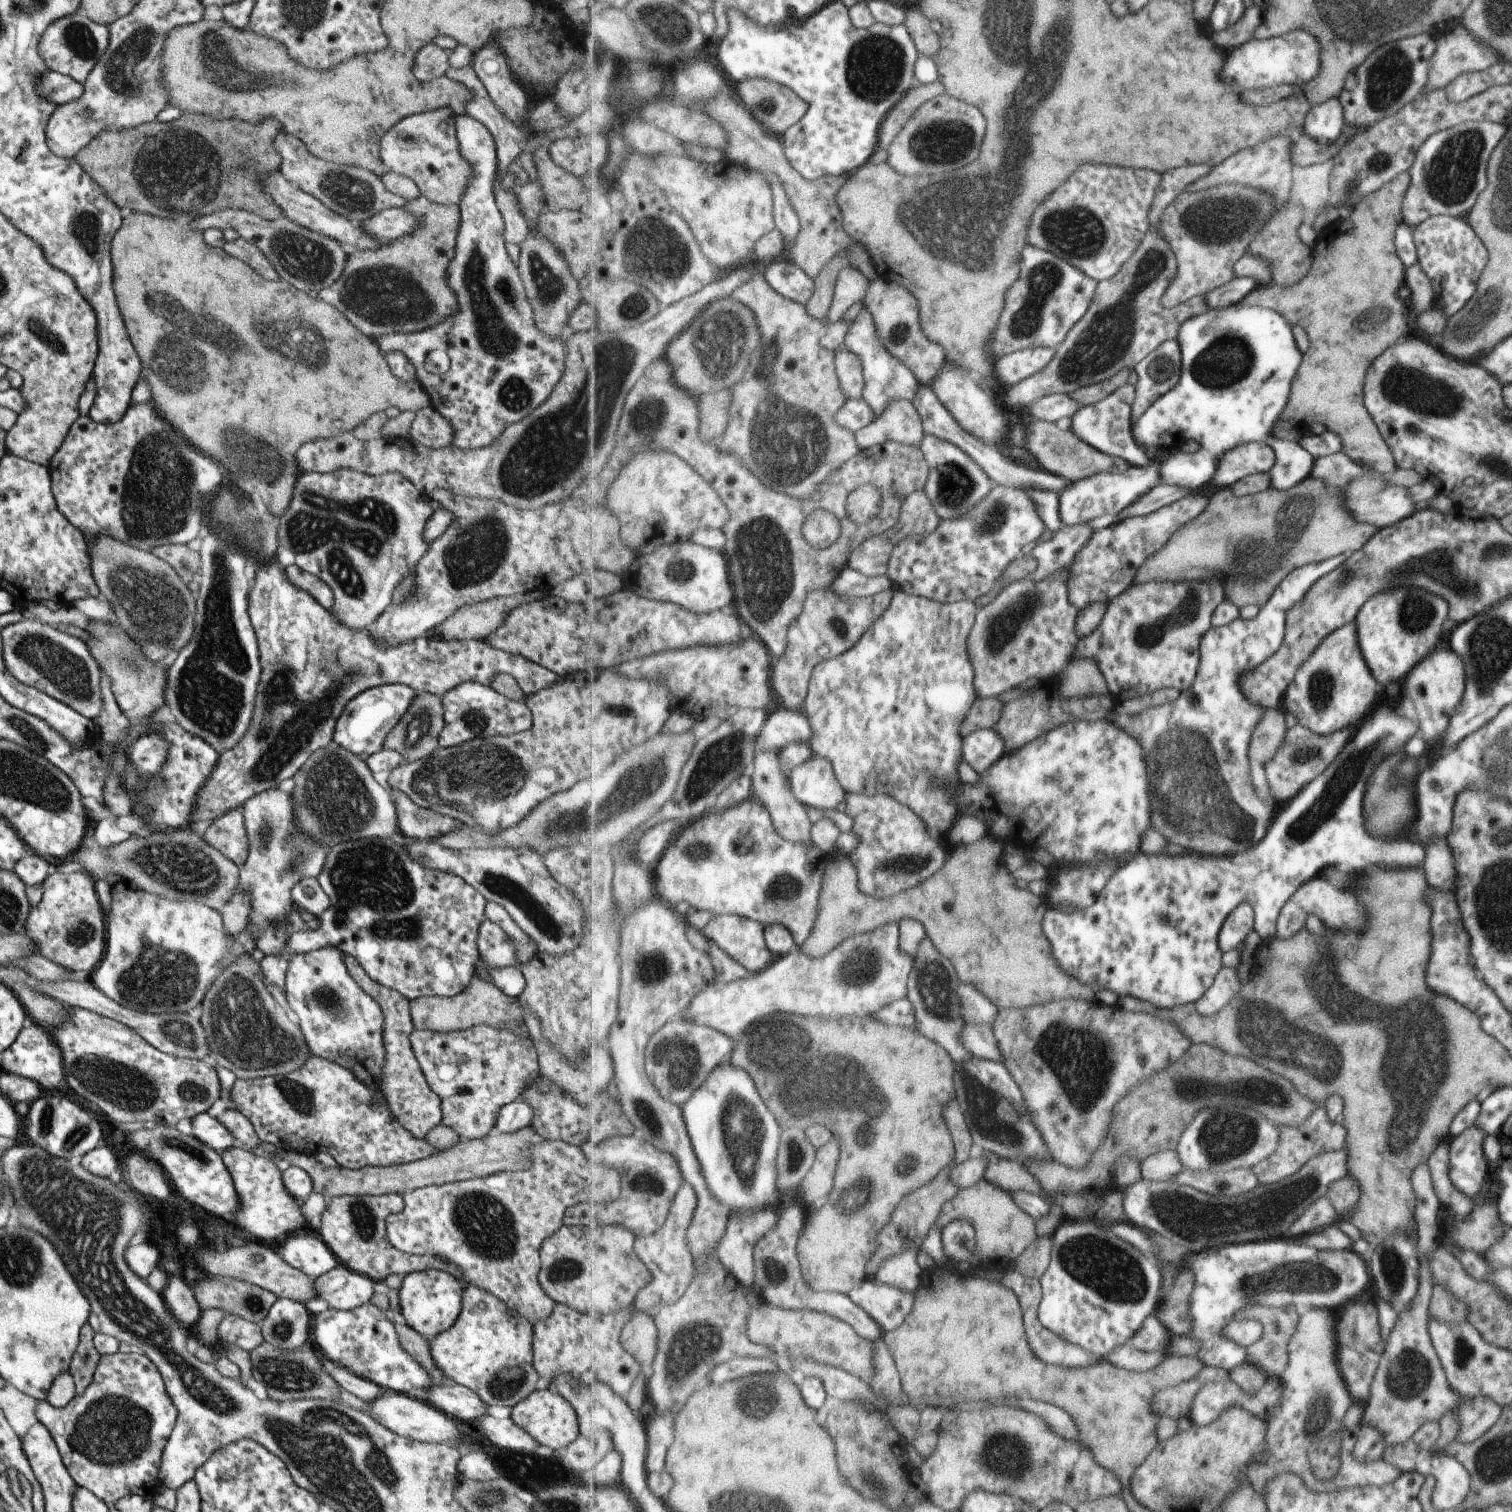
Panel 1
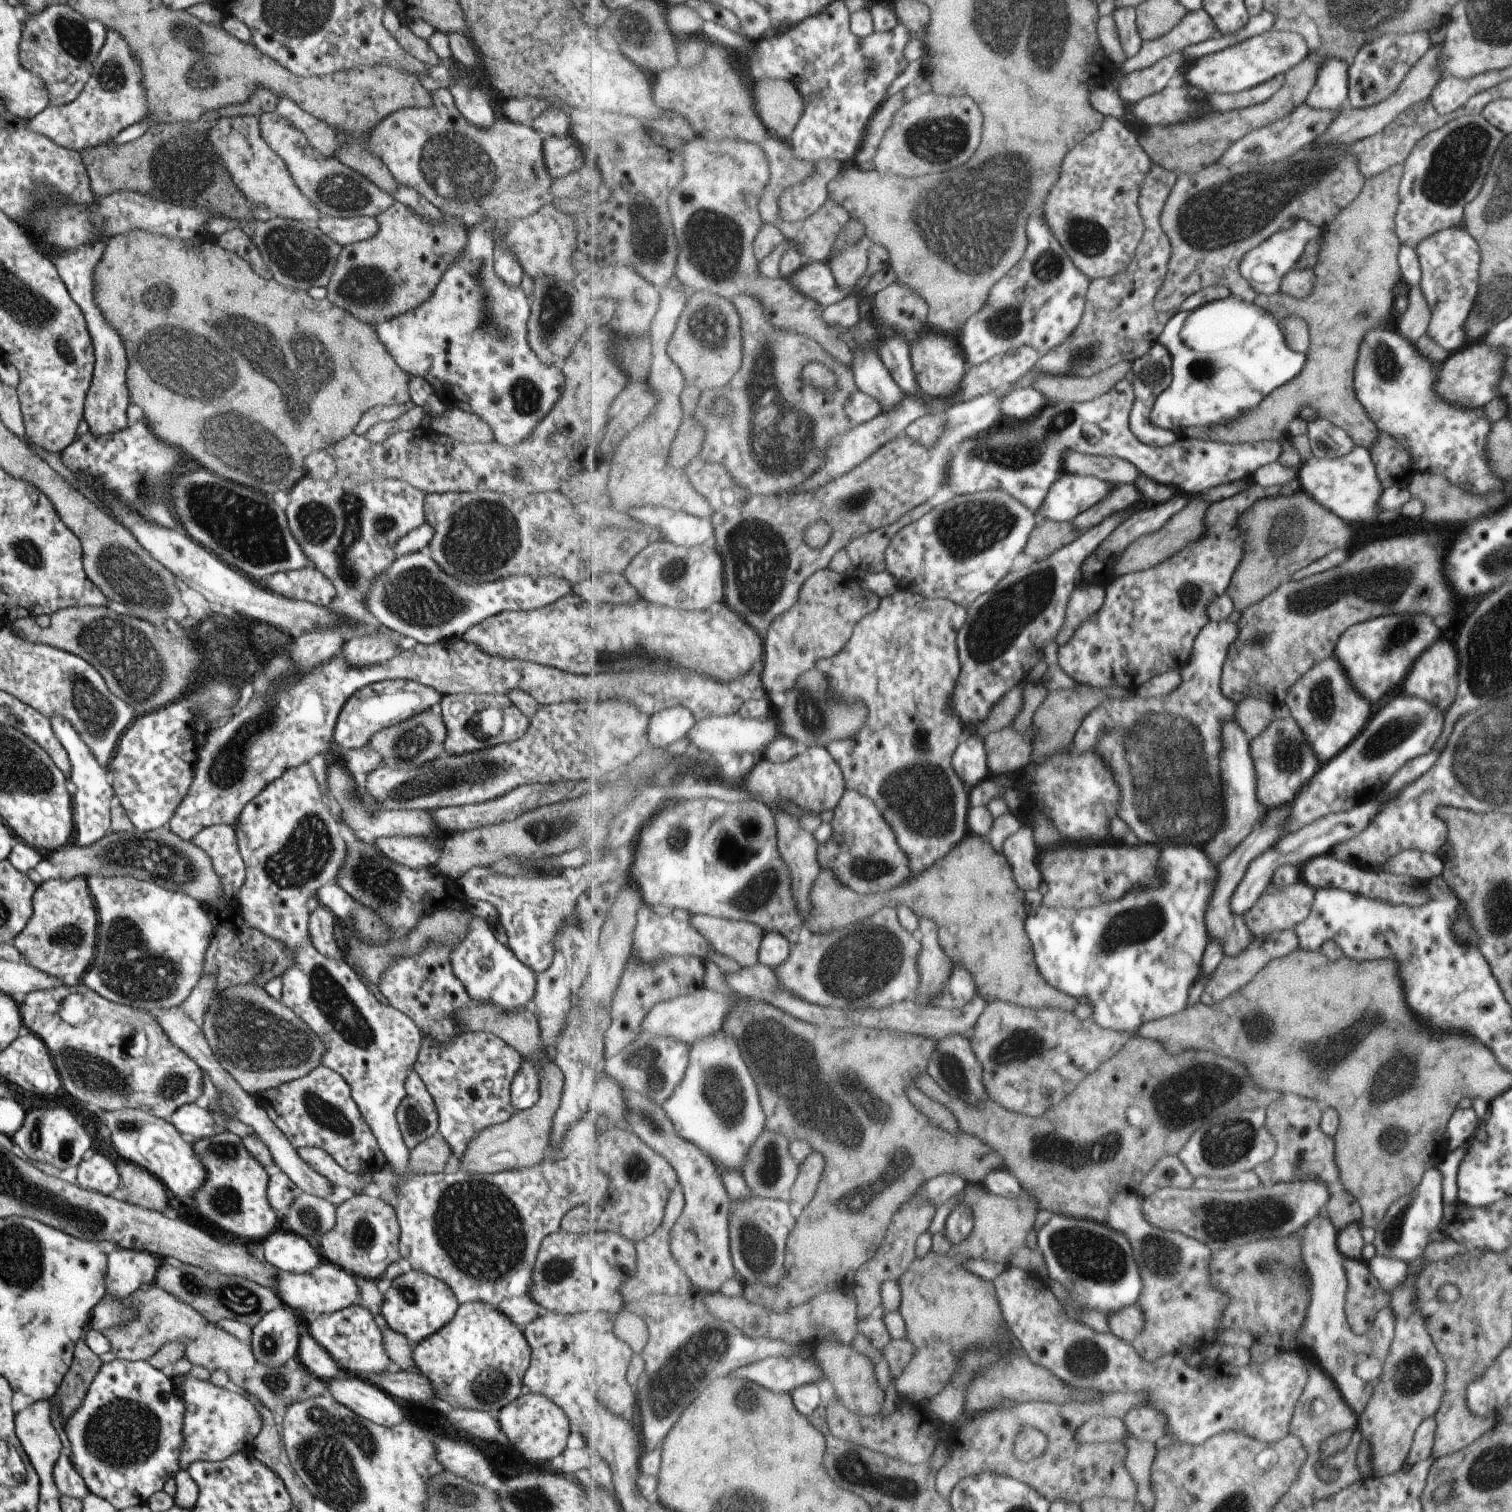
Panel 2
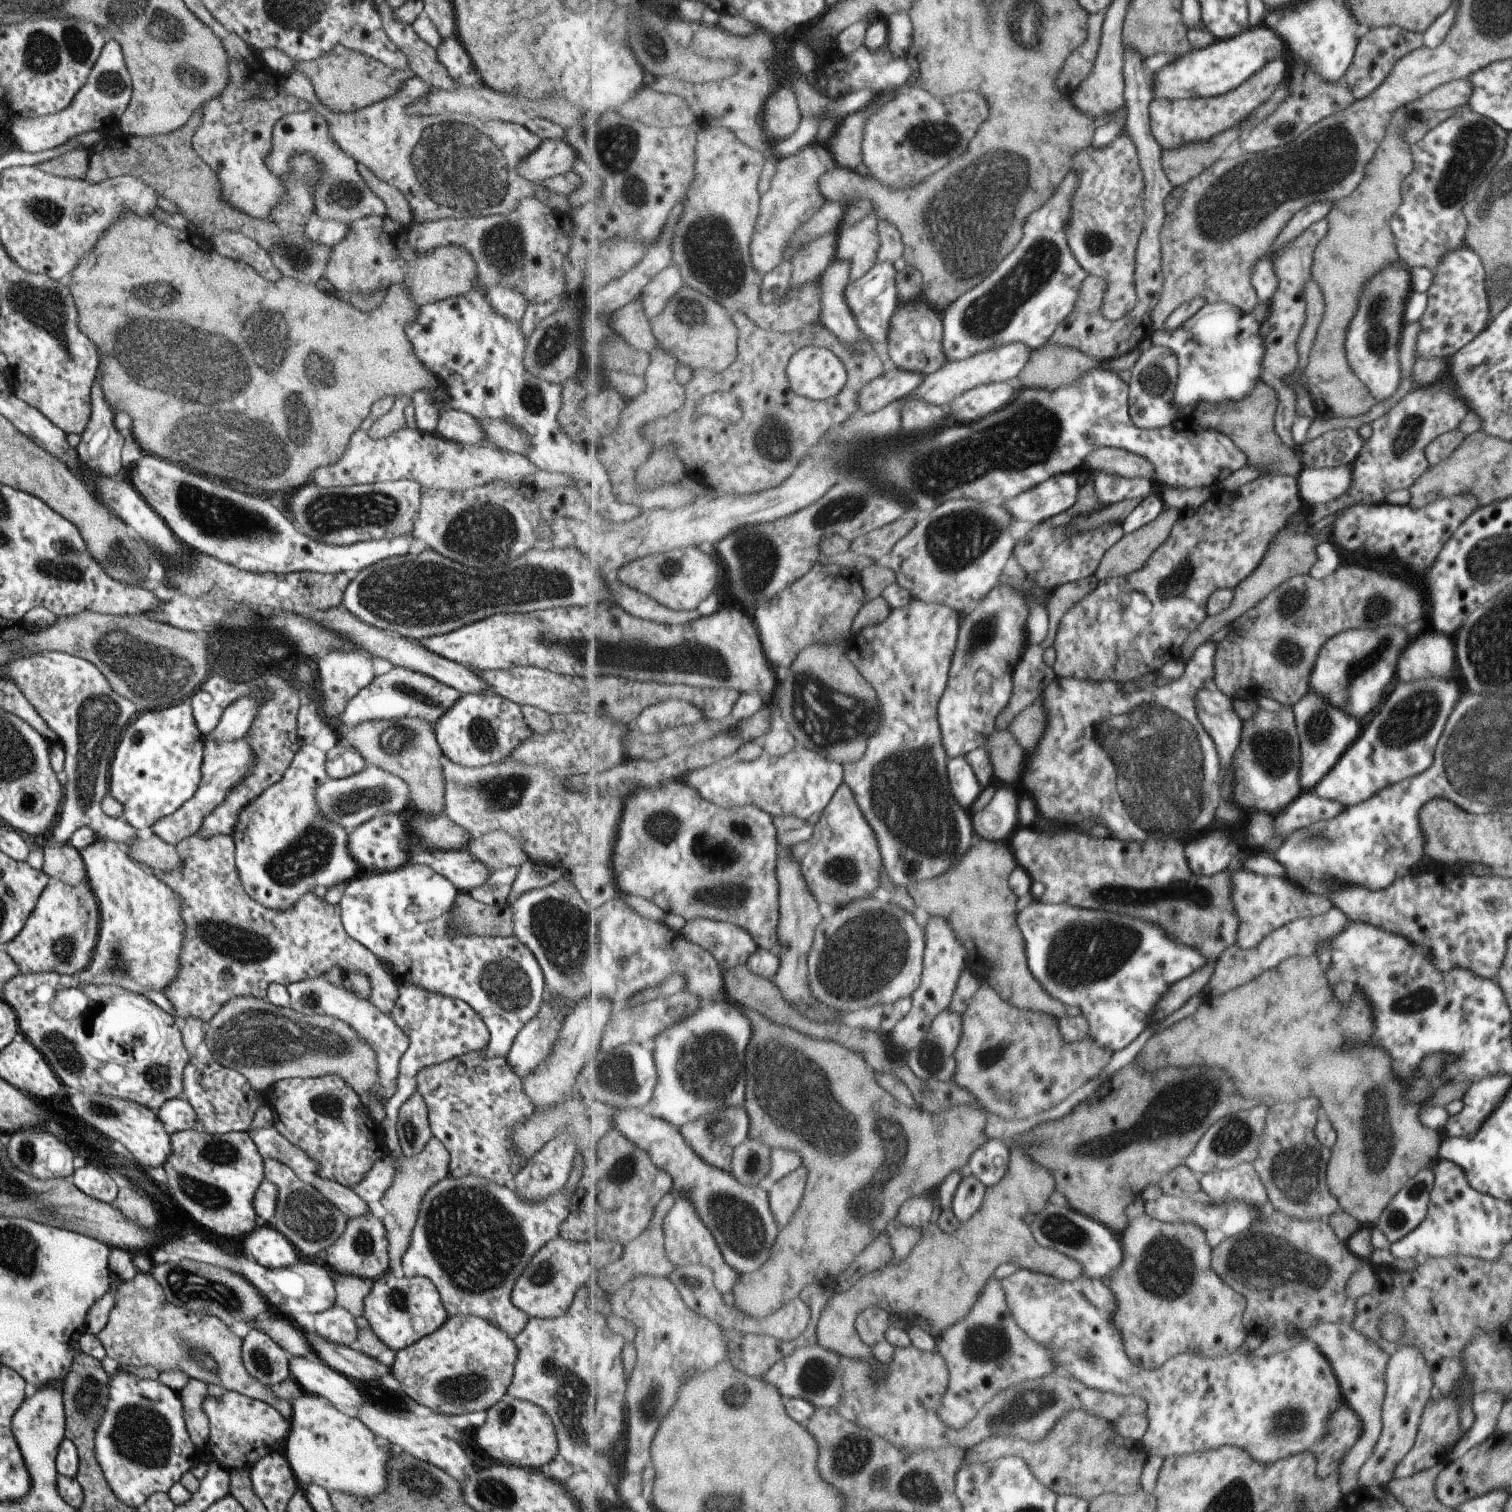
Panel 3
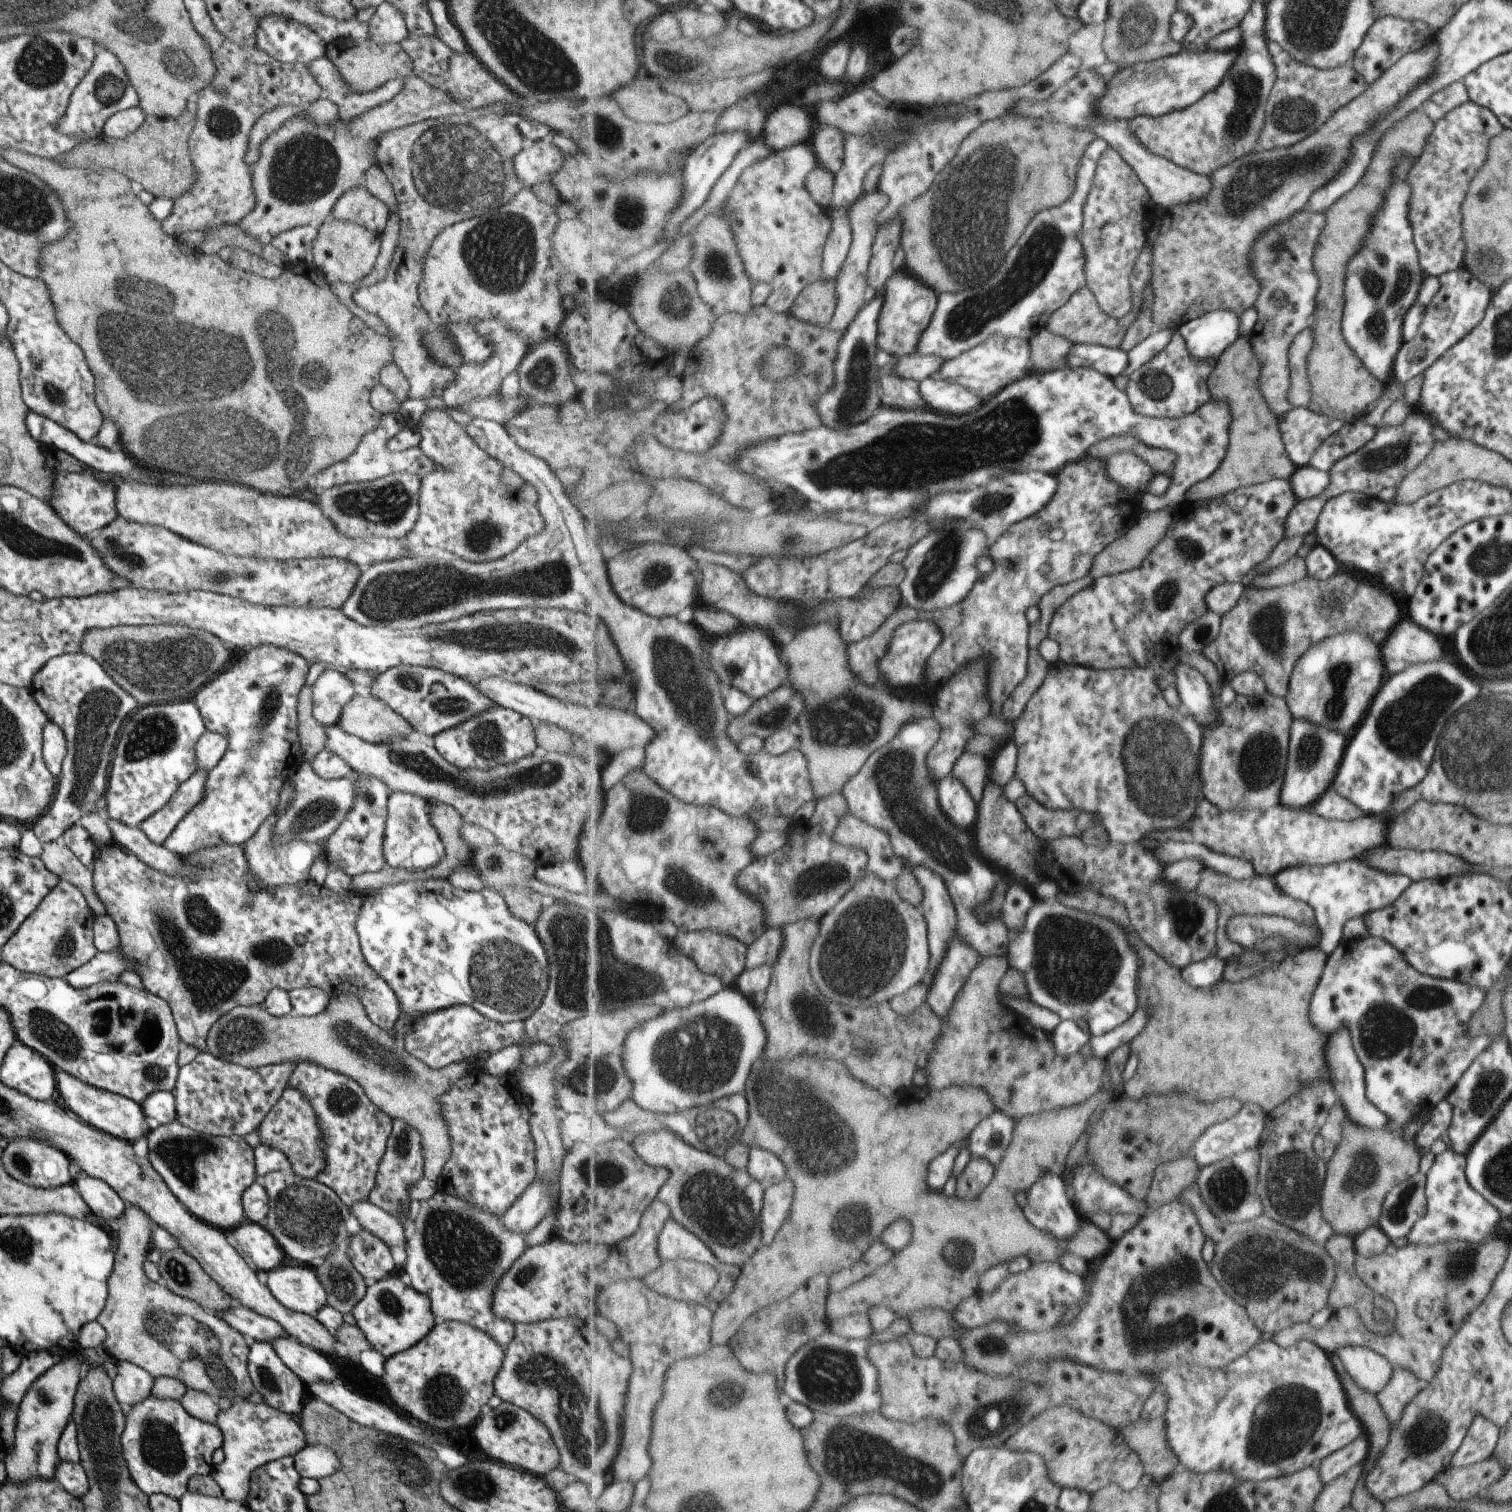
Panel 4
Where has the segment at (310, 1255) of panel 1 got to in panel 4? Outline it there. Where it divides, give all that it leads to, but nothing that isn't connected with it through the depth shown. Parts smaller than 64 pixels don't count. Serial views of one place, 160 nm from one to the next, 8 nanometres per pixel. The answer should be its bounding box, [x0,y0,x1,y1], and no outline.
[231,1219,284,1273]

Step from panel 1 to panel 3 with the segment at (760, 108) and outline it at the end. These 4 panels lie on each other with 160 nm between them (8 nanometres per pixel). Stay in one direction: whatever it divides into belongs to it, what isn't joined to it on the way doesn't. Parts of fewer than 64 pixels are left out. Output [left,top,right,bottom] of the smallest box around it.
[765,87,801,141]

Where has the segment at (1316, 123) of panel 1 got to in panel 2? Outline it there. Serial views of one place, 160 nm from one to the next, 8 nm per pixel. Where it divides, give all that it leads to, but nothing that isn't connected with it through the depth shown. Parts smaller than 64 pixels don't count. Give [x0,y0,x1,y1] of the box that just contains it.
[1304,57,1349,114]

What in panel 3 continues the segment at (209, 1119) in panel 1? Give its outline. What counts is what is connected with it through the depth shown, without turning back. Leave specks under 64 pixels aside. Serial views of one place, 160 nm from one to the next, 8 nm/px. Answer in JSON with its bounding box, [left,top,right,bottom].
[155,1098,196,1135]

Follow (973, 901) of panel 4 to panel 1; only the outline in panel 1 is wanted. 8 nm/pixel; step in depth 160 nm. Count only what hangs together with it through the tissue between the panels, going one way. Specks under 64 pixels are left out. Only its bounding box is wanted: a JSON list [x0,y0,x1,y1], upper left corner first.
[803,589,978,842]

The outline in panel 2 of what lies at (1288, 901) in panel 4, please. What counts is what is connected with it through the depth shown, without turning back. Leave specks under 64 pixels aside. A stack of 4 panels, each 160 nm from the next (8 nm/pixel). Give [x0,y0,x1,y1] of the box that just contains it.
[1244,880,1314,938]

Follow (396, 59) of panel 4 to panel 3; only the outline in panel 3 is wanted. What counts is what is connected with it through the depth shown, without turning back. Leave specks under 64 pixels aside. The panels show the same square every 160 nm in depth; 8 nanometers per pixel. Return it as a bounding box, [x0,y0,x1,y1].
[292,48,414,113]

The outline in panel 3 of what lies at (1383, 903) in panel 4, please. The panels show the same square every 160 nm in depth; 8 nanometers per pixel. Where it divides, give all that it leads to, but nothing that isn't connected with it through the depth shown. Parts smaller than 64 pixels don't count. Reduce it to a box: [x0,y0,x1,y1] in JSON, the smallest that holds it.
[1274,679,1487,898]

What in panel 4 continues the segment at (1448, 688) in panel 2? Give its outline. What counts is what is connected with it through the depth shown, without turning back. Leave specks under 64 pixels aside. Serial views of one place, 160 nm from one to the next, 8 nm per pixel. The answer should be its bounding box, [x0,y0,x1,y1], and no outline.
[1380,616,1441,675]

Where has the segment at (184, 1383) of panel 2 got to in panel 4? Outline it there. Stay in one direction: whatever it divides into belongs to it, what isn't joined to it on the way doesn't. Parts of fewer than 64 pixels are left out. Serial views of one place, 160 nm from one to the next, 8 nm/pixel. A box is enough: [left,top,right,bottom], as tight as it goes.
[209,1400,307,1502]

